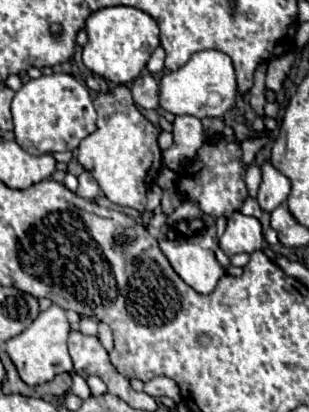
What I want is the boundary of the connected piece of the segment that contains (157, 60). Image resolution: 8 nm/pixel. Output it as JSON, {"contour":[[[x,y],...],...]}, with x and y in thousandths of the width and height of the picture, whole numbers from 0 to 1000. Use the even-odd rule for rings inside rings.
{"contour":[[[511,114],[511,119],[492,129],[492,138],[485,138],[472,167],[479,167],[485,177],[511,177],[511,172],[524,172],[524,167],[531,167],[531,133],[537,133],[531,119]]]}

